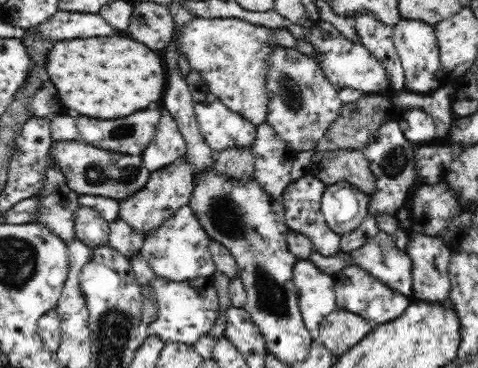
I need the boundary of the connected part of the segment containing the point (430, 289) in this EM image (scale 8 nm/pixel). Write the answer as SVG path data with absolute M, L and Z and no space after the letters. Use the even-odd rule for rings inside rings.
M411 232L405 252L413 262L413 294L411 298L444 302L451 290L449 272L438 268L438 254L450 249L438 236L428 237Z

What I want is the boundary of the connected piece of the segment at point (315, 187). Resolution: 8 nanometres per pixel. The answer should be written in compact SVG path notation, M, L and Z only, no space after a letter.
M305 174L300 179L288 184L288 188L284 190L284 194L280 199L284 200L285 222L289 226L289 230L304 234L310 238L313 249L320 252L323 256L334 256L341 251L340 242L342 236L333 232L326 223L321 213L322 194L326 190L326 184L314 175Z

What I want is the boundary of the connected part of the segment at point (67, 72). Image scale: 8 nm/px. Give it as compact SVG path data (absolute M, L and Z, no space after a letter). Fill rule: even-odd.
M116 33L114 36L58 40L50 46L45 61L46 78L56 85L56 97L70 110L90 118L126 118L136 110L144 110L150 104L160 102L164 96L166 66L161 52L148 48L129 35Z

